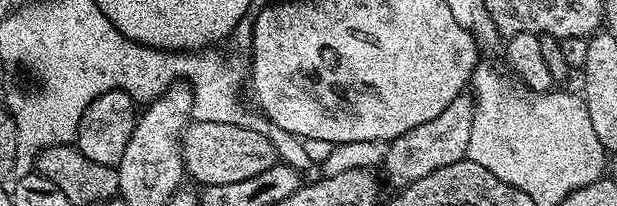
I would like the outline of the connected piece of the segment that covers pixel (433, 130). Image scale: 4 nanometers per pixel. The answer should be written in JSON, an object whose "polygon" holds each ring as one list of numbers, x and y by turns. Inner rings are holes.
{"polygon":[[463,95,452,99,436,119,428,119,428,123,420,123,420,127,412,127,412,131,389,142,384,162,387,179,394,187,411,185,416,179,424,179,424,175,432,175,432,171,440,167,448,167,448,163,463,160,468,151,468,135,472,135,473,114,473,96]]}

